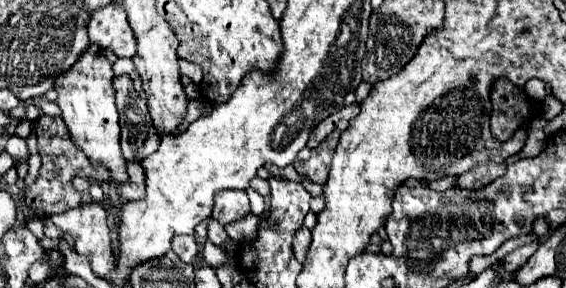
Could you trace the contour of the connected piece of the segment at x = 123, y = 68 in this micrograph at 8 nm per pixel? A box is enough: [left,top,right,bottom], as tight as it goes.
[114,59,146,99]

